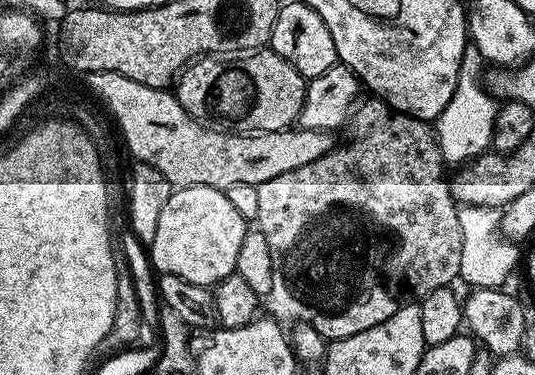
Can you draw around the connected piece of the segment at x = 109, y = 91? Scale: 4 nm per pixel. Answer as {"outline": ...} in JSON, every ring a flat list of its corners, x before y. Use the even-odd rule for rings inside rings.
{"outline":[[97,72,88,74,85,81,107,102,110,118,117,125,122,142,127,142,131,150,132,160,148,163,164,175,176,188,193,185,209,185,226,189,238,183,254,183,256,185,269,181,273,177,281,177,281,173,289,173,289,169,301,169,301,165,309,165,309,161,317,161,333,146,333,135,329,131,305,131,288,129,286,131,256,131,254,133,232,133,227,129,216,129,204,125,193,118,170,90,161,87,141,85,141,81,129,81,115,72]]}

